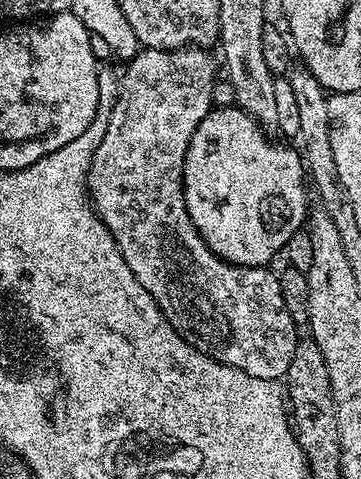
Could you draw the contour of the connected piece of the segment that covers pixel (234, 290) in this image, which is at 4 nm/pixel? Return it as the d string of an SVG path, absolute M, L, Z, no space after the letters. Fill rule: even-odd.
M189 46L186 48L144 48L136 53L133 60L127 61L125 72L122 72L120 93L114 102L114 110L110 114L110 126L106 126L106 138L102 138L98 150L94 150L90 170L88 171L88 191L93 208L97 216L112 232L116 248L126 258L126 266L134 270L134 278L146 286L146 290L156 299L157 306L162 314L170 322L170 326L176 329L181 336L187 337L189 343L196 347L199 352L204 352L210 358L222 362L226 366L234 366L246 374L254 374L254 378L266 378L267 380L283 381L290 370L290 358L294 358L294 346L298 339L298 326L290 318L286 306L282 302L282 286L280 277L271 267L247 268L226 262L218 258L218 254L211 252L206 242L198 234L194 222L190 222L190 214L184 205L184 159L186 150L190 146L190 138L194 130L198 130L198 122L206 118L206 114L214 107L212 101L212 87L216 84L216 68L218 72L218 60L211 56L211 51Z

